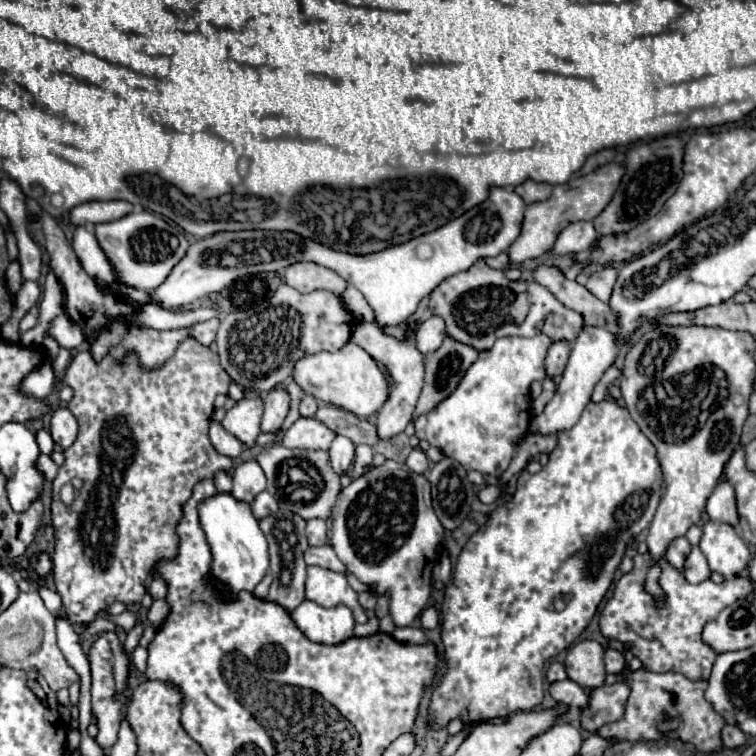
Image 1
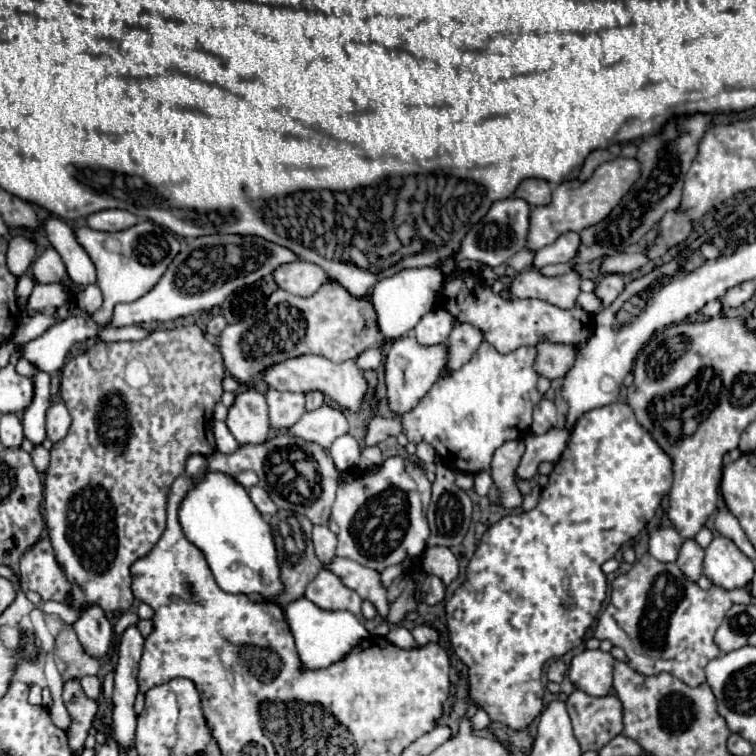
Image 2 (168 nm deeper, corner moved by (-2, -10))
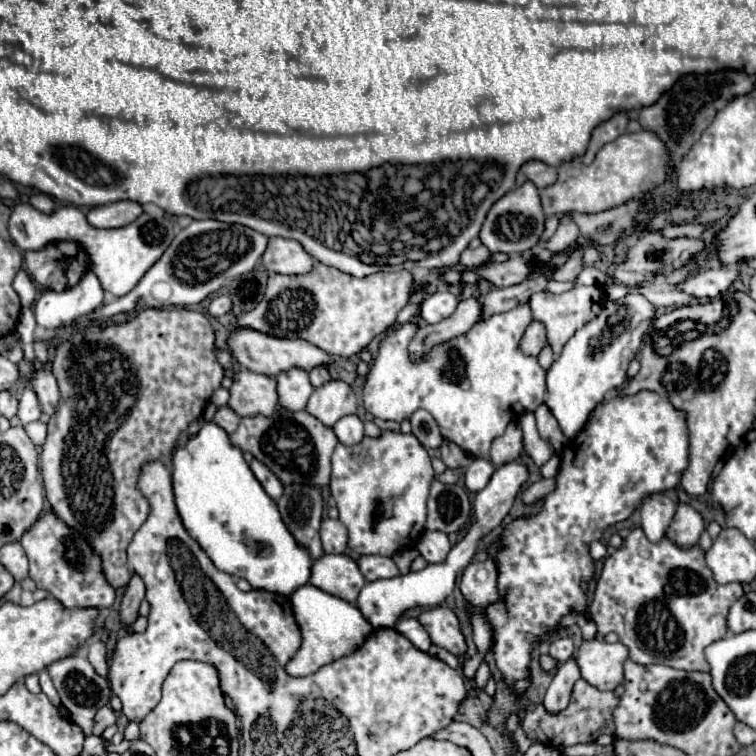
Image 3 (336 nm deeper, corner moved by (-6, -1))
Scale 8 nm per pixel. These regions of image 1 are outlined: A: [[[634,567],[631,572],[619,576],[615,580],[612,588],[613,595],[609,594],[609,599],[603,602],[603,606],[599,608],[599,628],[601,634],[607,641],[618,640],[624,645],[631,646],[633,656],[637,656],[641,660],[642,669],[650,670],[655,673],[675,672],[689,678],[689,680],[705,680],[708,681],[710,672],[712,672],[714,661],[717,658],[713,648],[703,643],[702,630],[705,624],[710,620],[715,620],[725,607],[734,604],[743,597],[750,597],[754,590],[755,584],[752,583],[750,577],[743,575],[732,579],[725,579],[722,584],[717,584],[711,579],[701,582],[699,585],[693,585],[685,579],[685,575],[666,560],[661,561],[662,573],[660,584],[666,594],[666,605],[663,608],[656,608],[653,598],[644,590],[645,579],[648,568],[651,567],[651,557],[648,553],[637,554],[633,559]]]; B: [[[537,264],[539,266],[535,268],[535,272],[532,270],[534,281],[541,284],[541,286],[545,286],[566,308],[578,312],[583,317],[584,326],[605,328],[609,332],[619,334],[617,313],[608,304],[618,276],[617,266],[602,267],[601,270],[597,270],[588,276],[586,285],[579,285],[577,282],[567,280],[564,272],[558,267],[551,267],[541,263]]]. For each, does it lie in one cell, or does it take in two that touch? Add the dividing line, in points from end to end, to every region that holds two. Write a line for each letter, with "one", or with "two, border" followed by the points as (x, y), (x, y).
A: one
B: two, border (586, 285), (594, 295), (607, 303)

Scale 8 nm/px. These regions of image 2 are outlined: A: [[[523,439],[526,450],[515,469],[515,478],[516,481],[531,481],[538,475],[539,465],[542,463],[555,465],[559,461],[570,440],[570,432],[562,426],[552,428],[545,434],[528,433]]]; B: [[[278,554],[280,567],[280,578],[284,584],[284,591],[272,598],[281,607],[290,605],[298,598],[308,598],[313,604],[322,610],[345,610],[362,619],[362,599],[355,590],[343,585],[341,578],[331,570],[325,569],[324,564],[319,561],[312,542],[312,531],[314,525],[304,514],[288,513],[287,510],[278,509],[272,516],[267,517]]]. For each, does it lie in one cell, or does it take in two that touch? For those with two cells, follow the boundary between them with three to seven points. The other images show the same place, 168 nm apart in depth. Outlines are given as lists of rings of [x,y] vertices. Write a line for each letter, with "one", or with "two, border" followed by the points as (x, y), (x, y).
A: one
B: two, border (323, 566), (306, 585), (303, 593), (304, 596)

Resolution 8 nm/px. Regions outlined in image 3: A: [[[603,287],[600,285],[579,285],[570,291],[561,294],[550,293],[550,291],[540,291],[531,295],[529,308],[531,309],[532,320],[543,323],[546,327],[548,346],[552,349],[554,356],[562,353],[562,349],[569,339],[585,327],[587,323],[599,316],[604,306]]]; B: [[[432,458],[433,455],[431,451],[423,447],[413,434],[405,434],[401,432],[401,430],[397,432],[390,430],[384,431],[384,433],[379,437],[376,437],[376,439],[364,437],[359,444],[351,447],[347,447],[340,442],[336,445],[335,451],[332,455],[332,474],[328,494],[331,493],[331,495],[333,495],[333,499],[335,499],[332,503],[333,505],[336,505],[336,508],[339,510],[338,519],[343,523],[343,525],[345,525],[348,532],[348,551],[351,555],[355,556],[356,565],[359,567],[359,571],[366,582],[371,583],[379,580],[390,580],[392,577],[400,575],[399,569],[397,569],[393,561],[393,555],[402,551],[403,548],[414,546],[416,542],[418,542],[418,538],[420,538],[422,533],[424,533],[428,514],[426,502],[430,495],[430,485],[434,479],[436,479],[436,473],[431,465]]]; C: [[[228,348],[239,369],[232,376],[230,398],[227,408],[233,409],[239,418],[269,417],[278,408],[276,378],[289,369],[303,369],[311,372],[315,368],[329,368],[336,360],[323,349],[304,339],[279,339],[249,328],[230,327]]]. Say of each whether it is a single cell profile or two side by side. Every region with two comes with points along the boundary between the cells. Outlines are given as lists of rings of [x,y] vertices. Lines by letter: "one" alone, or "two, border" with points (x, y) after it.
A: one
B: two, border (355, 557), (360, 554), (381, 554), (392, 558)
C: two, border (239, 369), (244, 367), (275, 378)

